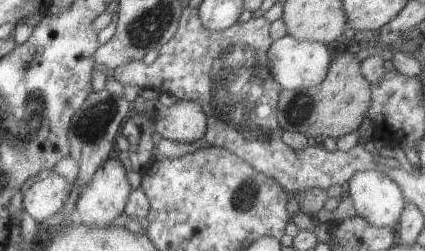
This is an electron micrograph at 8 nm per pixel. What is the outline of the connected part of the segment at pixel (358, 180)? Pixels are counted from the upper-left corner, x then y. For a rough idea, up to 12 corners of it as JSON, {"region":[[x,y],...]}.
{"region":[[380,170],[345,185],[357,215],[396,229],[407,199]]}

